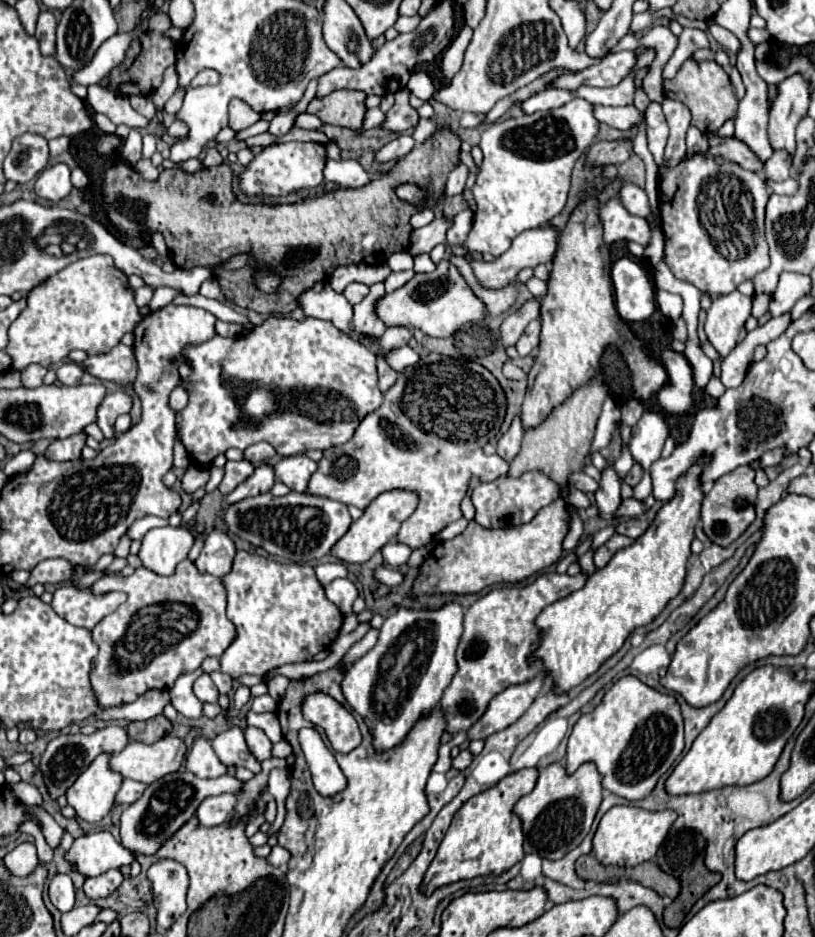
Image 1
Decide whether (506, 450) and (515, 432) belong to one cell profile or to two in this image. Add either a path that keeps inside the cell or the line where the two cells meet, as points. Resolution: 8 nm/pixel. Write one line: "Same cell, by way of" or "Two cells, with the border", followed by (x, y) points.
Same cell, by way of (514, 442)

